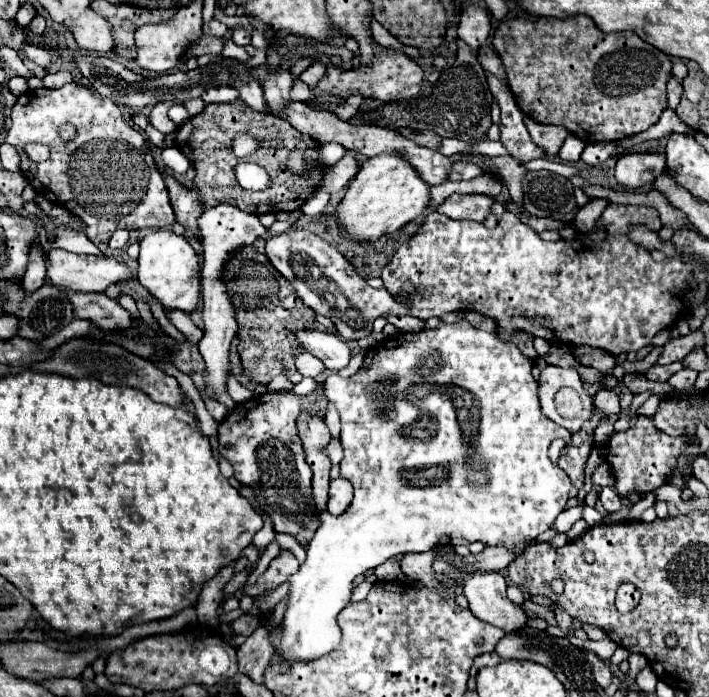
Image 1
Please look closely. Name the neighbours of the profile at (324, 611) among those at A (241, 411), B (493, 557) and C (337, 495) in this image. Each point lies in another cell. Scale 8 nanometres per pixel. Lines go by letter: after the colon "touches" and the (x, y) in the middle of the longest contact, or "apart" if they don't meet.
A: touches (316, 530)
B: touches (500, 545)
C: touches (351, 497)

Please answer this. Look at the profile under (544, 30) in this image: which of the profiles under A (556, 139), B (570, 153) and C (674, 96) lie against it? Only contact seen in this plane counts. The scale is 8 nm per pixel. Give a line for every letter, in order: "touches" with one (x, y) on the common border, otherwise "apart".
A: touches (547, 123)
B: touches (578, 137)
C: touches (666, 92)

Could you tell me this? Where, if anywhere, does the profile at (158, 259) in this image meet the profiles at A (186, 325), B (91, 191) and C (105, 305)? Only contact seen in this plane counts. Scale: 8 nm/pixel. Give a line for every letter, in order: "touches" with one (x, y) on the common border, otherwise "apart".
A: touches (178, 310)
B: touches (157, 228)
C: apart

